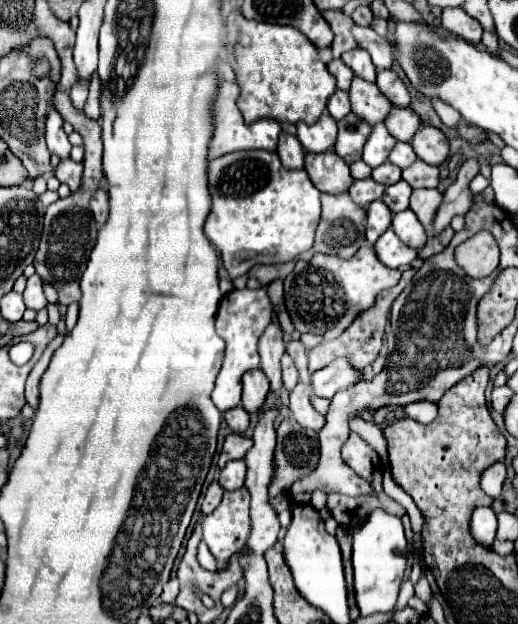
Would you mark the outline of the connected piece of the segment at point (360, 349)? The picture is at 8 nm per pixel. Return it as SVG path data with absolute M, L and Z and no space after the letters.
M407 270L403 272L401 280L397 282L397 286L389 288L389 290L383 290L379 296L377 296L377 302L375 306L371 306L369 310L363 310L355 320L353 320L353 326L349 326L347 330L343 330L341 336L337 336L335 340L325 340L321 342L319 346L315 346L311 352L309 352L309 372L315 372L319 368L325 368L327 364L331 364L335 358L343 356L349 360L349 364L355 368L355 370L365 370L369 364L373 364L373 360L377 358L381 346L383 346L383 330L385 330L385 324L387 324L387 316L389 316L389 310L391 310L391 304L395 302L395 298L401 294L401 290L407 286L407 282L413 278L415 270Z

